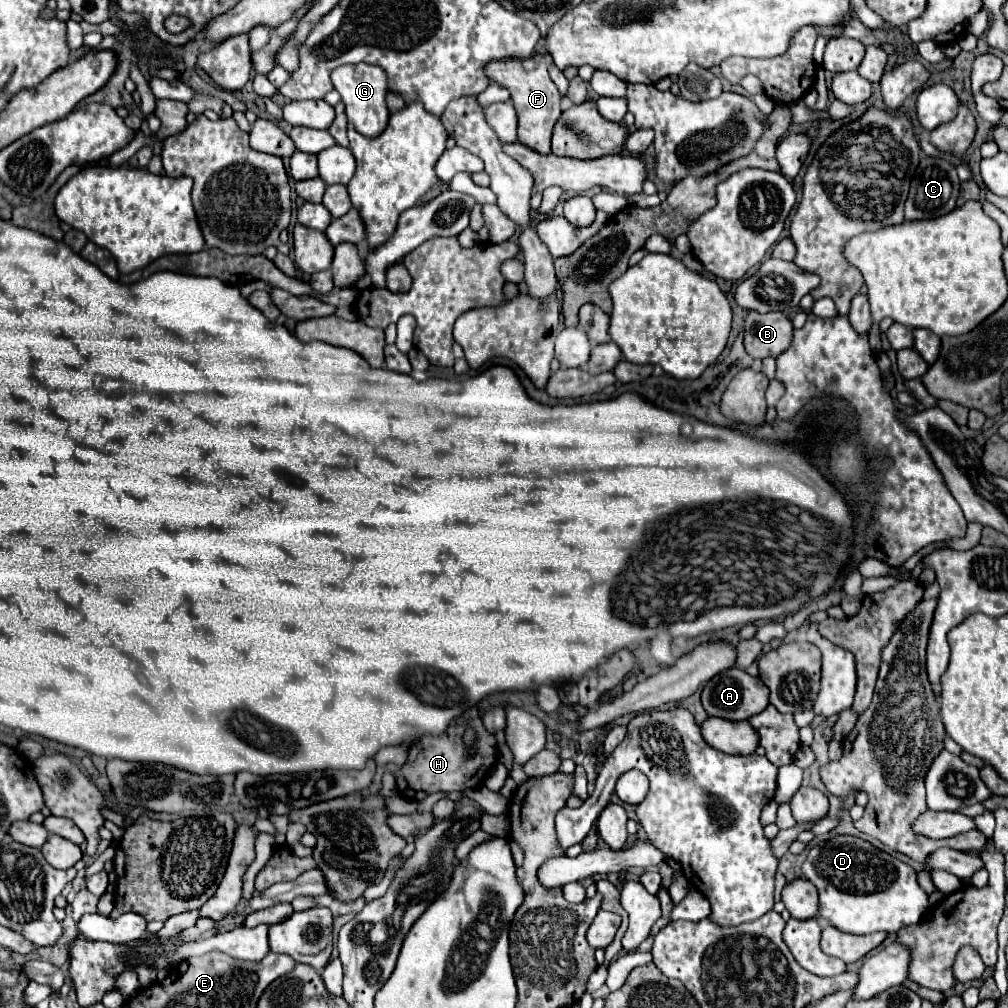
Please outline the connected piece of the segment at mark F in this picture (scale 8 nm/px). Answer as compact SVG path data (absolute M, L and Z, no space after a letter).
M536 54L530 58L492 60L484 68L486 68L486 76L492 82L504 84L504 88L510 92L512 104L518 114L518 140L522 140L522 144L534 148L536 152L550 154L550 136L552 136L552 128L562 112L560 110L562 96L548 76L544 56Z

